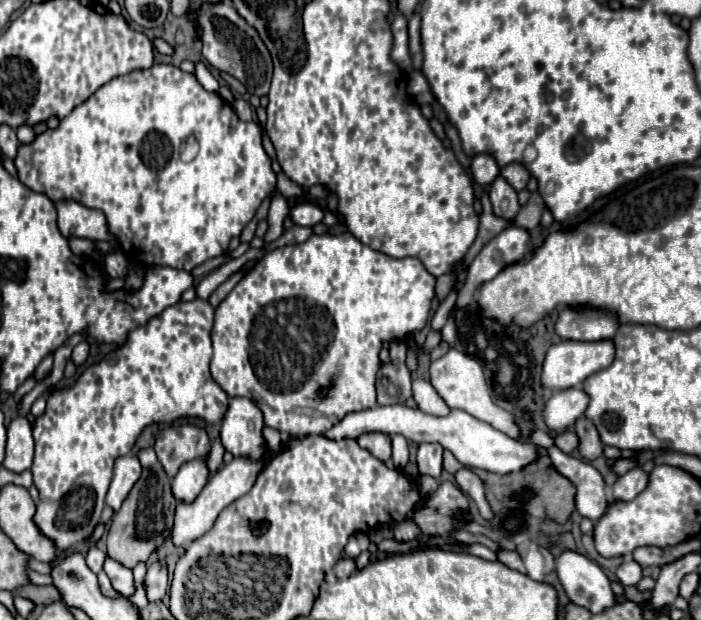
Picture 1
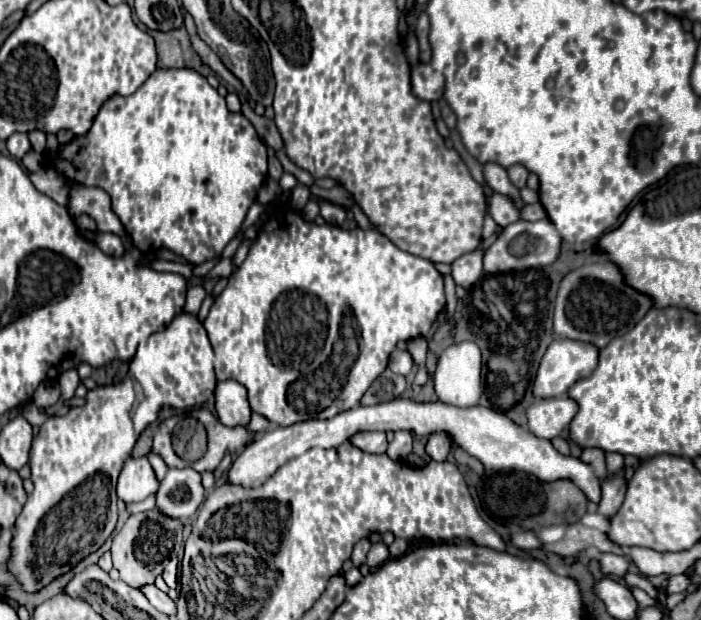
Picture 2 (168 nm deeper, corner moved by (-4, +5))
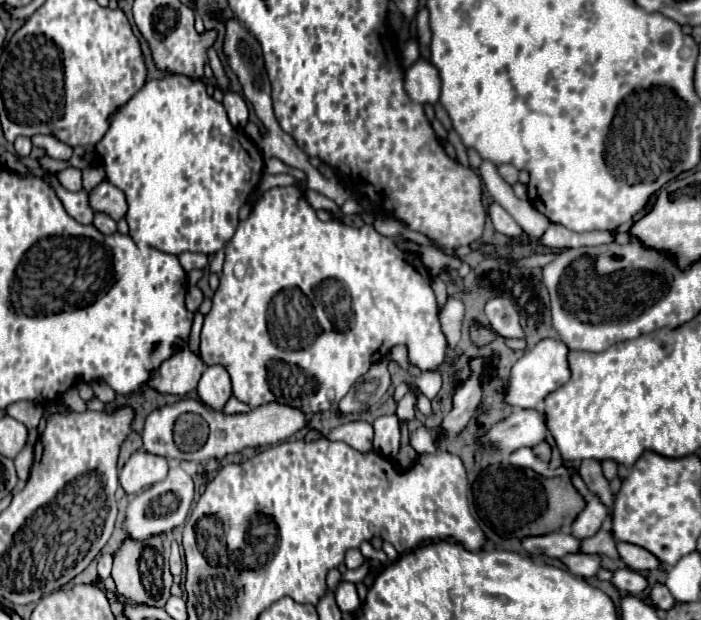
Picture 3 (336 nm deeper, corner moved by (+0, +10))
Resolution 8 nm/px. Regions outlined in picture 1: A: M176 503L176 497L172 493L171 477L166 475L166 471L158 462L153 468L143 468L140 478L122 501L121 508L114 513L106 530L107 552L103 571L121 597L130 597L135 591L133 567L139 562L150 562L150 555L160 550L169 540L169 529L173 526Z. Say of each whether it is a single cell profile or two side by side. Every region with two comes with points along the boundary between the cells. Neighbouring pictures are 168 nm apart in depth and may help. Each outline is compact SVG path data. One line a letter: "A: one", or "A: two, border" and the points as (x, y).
A: two, border (106, 556), (109, 555), (131, 569)

